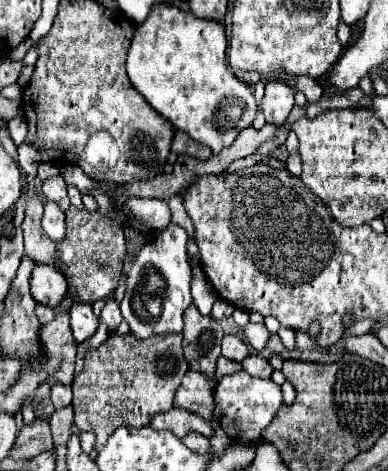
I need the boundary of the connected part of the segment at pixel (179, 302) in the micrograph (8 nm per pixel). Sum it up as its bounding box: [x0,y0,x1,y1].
[120,223,192,339]

